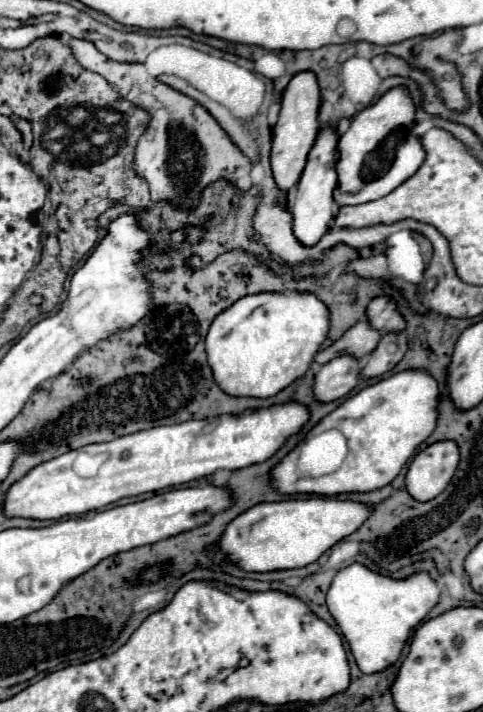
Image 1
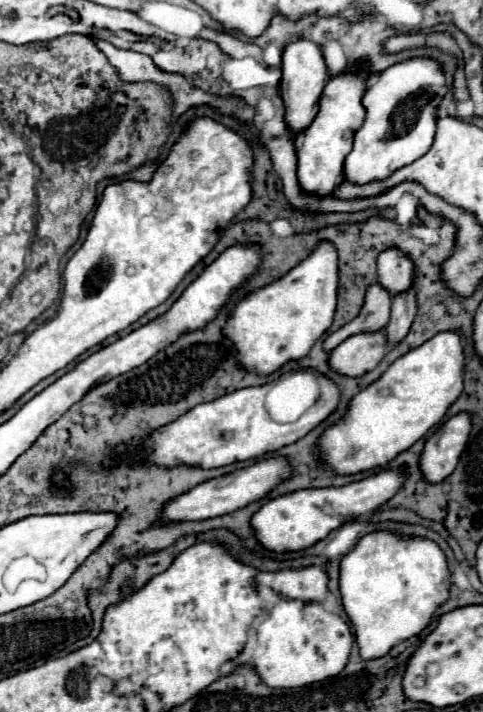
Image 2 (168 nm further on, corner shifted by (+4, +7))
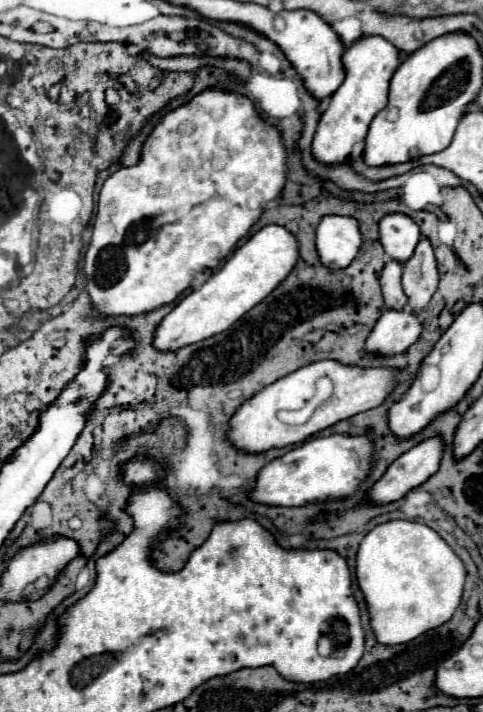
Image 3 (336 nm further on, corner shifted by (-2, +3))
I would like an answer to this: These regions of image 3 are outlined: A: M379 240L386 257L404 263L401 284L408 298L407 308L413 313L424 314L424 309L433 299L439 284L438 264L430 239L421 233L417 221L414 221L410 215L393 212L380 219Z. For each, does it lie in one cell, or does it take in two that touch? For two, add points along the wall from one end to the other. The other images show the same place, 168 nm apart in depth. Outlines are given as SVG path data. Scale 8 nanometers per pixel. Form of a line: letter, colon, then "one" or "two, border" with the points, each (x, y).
A: two, border (422, 234), (411, 256), (404, 263)

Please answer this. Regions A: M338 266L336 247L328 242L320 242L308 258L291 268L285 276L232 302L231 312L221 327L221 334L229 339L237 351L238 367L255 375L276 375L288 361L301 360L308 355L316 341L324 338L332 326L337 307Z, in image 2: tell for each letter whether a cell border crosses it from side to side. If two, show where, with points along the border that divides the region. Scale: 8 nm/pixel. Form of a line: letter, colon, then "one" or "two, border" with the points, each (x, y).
A: one

